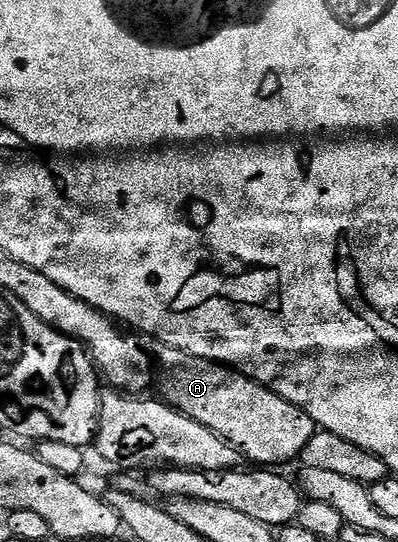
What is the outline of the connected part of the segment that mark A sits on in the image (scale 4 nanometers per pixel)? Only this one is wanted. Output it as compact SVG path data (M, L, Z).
M167 348L164 353L163 368L167 371L167 377L163 380L162 395L172 408L177 408L189 418L201 422L201 426L209 426L213 434L225 438L225 442L233 445L246 459L248 456L252 460L250 462L252 465L283 466L279 464L287 464L290 460L298 461L302 457L305 445L317 430L315 420L309 418L305 410L293 406L264 384L251 380L242 372L236 372L234 368L228 368L225 364L188 356L187 353L179 352L175 348Z

